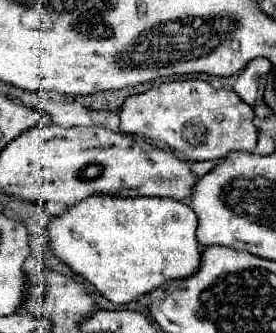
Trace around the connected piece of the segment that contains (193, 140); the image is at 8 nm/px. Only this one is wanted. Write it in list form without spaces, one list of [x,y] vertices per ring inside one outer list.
[[[186,79],[186,81],[170,81],[158,87],[152,87],[140,95],[132,95],[126,99],[120,111],[120,129],[126,135],[142,135],[146,139],[162,141],[174,151],[182,151],[190,157],[190,161],[222,161],[232,151],[252,153],[256,147],[258,131],[254,127],[254,111],[248,103],[244,103],[234,91],[214,89],[210,83],[202,79]]]

